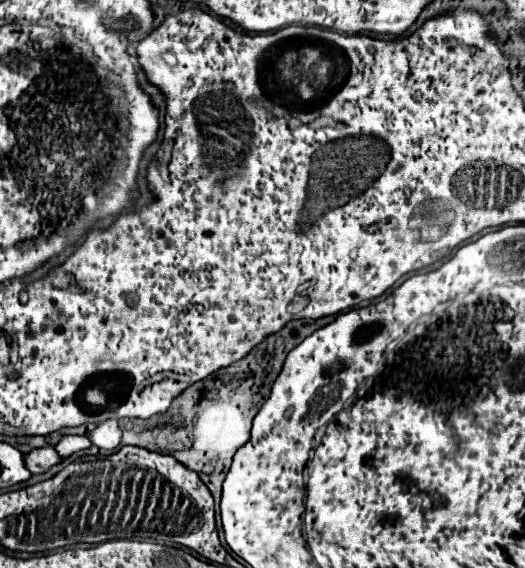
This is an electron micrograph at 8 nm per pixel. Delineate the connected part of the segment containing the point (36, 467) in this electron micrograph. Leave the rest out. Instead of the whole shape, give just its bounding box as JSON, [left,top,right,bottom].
[26,447,60,475]

